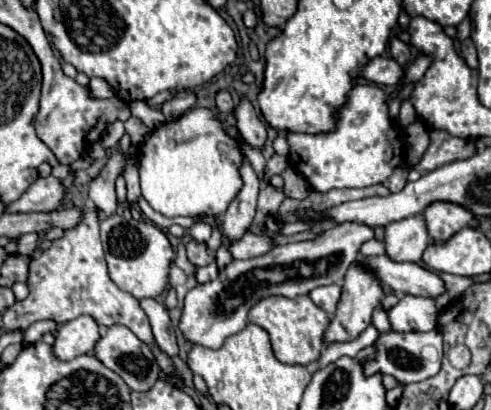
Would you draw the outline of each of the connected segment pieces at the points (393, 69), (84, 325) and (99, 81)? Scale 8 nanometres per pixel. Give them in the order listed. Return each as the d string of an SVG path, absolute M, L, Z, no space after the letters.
M376 56L364 66L362 76L366 80L370 80L370 82L376 82L376 84L398 86L402 82L402 78L404 78L404 70L396 60L384 58L384 56Z
M78 316L60 326L54 342L54 354L60 360L74 360L80 354L92 352L100 338L100 326L92 316Z
M92 78L90 90L92 90L92 96L96 96L96 98L110 98L114 94L110 84L104 78Z

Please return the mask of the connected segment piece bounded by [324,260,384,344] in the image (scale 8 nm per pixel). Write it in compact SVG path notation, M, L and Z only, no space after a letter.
M360 260L352 262L344 276L340 304L324 334L324 342L332 344L332 342L346 342L346 340L356 338L362 330L366 330L366 326L372 324L372 312L380 304L382 296L384 296L384 290L382 290L380 280L376 280L376 276L372 276L372 272L364 272L364 268L360 268Z

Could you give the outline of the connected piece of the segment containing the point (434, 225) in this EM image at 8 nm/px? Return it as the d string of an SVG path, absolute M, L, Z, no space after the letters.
M434 202L424 212L428 234L434 244L444 244L448 236L454 236L460 228L466 228L472 218L474 216L466 208L448 202Z

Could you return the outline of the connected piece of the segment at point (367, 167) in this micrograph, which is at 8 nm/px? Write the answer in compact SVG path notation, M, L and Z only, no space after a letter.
M356 84L348 92L344 106L336 108L336 128L332 132L288 132L288 146L290 166L300 172L306 182L318 192L328 192L332 188L366 188L372 184L382 184L398 166L404 164L402 132L388 116L386 92L374 84Z

